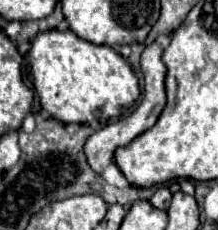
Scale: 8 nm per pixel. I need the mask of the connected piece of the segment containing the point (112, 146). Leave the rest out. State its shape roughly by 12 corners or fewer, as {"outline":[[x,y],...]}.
{"outline":[[159,43],[141,55],[145,91],[139,105],[93,133],[85,157],[95,173],[113,153],[155,125],[165,107]]}

